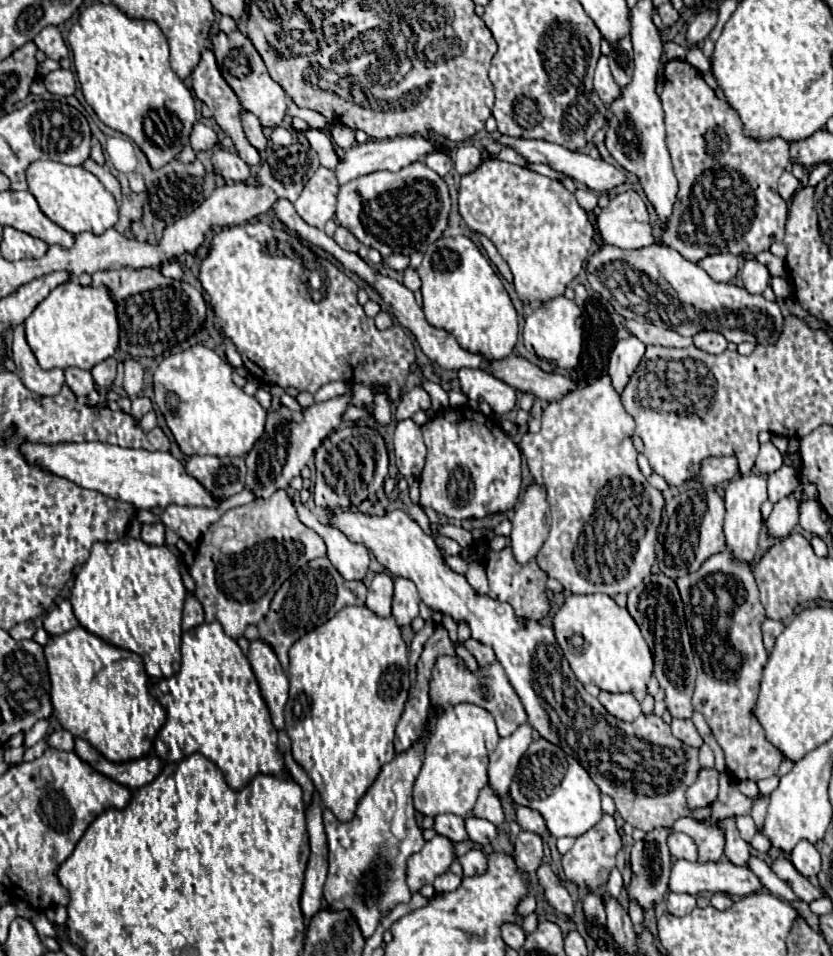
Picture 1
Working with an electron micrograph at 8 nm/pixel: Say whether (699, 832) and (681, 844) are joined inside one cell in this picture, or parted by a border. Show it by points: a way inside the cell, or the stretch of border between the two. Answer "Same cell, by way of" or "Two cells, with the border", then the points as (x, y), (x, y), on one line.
Two cells, with the border (672, 832), (686, 833), (687, 835), (689, 835), (689, 837), (691, 837), (691, 839), (693, 839), (697, 846), (697, 860)

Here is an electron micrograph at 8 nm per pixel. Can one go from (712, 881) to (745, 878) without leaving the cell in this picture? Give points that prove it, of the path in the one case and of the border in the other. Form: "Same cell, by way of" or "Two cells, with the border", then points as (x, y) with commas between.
Same cell, by way of (731, 880)

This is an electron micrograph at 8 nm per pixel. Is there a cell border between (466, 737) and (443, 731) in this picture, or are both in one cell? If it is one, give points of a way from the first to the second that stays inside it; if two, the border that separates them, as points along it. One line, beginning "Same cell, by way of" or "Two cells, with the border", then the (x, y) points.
Same cell, by way of (454, 737)

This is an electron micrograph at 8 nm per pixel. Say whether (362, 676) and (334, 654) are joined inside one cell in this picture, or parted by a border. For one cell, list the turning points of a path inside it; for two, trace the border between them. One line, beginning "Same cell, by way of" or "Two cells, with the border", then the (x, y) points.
Same cell, by way of (348, 667)

